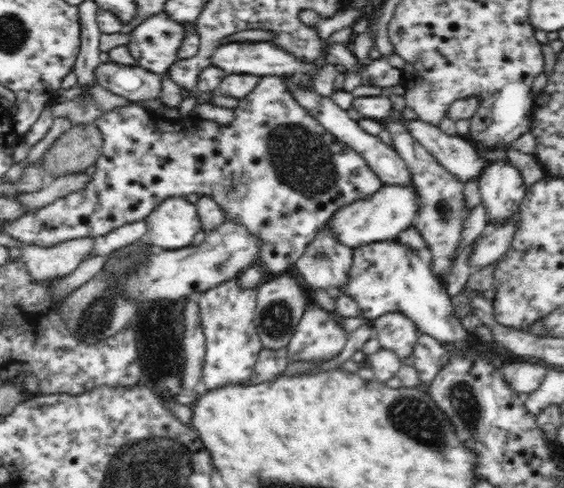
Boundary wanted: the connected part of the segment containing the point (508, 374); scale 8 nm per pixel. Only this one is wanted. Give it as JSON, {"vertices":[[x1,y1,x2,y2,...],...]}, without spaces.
{"vertices":[[514,361,501,365,503,377,509,387,520,397,532,394,542,384,548,372,546,363]]}

